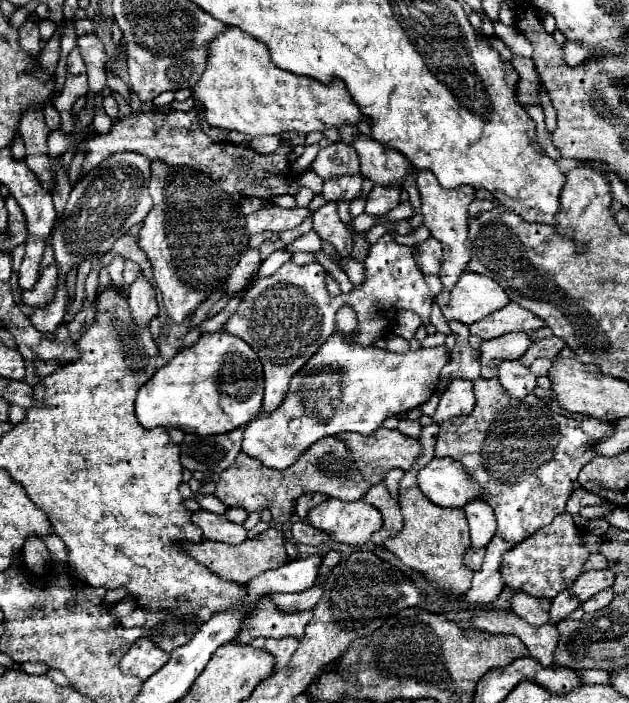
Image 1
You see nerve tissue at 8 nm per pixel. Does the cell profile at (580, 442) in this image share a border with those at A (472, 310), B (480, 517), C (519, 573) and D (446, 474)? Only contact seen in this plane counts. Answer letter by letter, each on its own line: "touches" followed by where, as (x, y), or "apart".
A: apart
B: touches (494, 517)
C: touches (520, 542)
D: touches (463, 470)

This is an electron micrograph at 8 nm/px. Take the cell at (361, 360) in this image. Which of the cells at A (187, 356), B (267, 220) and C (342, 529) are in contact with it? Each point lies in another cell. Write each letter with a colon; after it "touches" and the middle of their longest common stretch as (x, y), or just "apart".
A: touches (251, 419)
B: apart
C: apart

